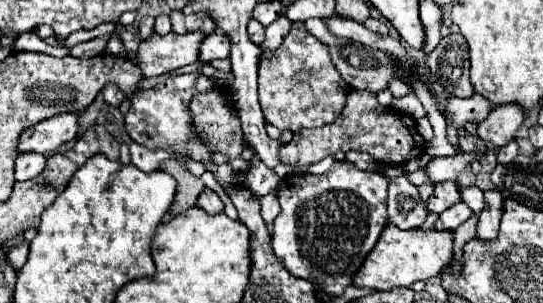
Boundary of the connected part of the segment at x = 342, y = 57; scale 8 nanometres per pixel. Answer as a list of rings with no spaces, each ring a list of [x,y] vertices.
[[[308,18],[304,22],[304,26],[306,26],[308,32],[312,32],[316,38],[320,38],[320,42],[324,42],[324,44],[330,46],[332,62],[334,62],[336,70],[340,72],[340,76],[346,80],[348,86],[372,90],[374,94],[378,94],[380,90],[388,88],[388,84],[396,78],[396,70],[392,70],[392,58],[388,58],[388,54],[384,54],[382,50],[372,50],[370,46],[354,44],[352,40],[332,36],[320,18]]]

